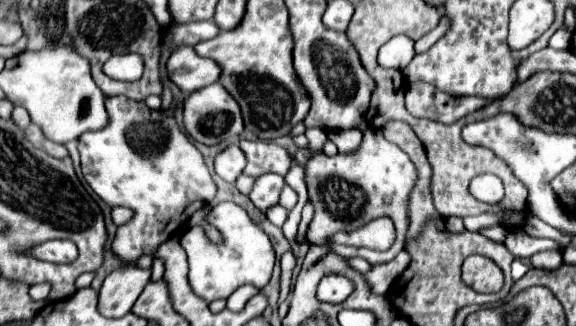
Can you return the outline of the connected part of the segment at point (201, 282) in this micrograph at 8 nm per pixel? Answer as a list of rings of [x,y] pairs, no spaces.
[[[232,202],[216,204],[208,214],[208,222],[214,222],[214,226],[222,232],[224,244],[220,246],[210,244],[200,226],[188,228],[180,238],[180,244],[188,254],[188,264],[190,264],[188,280],[192,290],[206,302],[212,302],[218,298],[228,298],[236,288],[244,284],[264,288],[272,276],[276,260],[270,238],[252,224],[248,214],[240,206]]]

